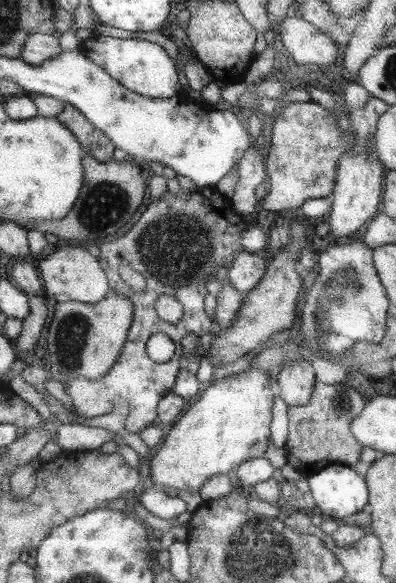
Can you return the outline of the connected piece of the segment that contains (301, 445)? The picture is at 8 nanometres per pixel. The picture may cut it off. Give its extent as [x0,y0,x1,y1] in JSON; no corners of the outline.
[284,381,367,478]

